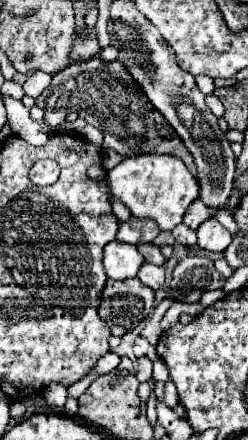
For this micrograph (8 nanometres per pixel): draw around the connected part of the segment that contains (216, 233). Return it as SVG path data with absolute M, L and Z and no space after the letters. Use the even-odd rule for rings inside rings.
M209 218L197 228L197 246L211 252L225 252L231 244L231 234L215 220Z

